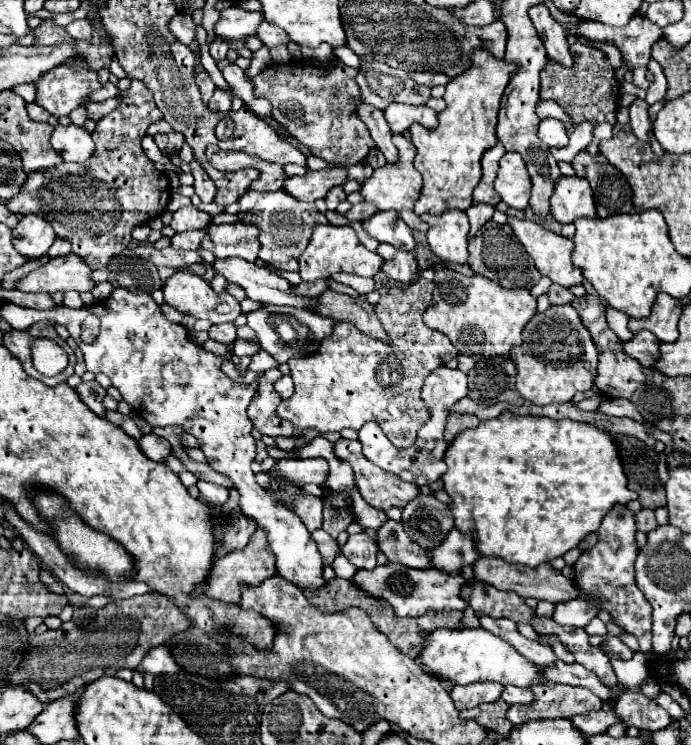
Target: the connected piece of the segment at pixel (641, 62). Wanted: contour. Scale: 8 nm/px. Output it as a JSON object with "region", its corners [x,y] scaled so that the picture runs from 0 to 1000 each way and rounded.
{"region":[[[920,19],[903,38],[880,38],[877,32],[863,30],[839,30],[839,43],[854,54],[886,56],[897,64],[903,83],[912,94],[923,89],[935,89],[941,81],[941,67],[949,54],[958,51],[958,38],[944,32],[935,21]]]}

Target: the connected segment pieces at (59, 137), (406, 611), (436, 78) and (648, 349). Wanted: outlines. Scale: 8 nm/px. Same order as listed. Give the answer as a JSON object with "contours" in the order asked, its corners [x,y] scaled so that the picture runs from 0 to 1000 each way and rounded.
{"contours":[[[[81,169],[75,177],[75,199],[96,217],[124,217],[136,204],[133,183],[116,169]]],[[[559,757],[559,760],[544,760],[541,765],[518,765],[515,773],[509,776],[509,781],[521,789],[527,789],[535,800],[541,803],[556,803],[562,805],[570,819],[573,827],[614,827],[616,819],[643,819],[643,816],[660,816],[660,819],[671,819],[677,813],[677,808],[666,800],[666,789],[671,784],[686,784],[689,779],[680,776],[674,779],[666,768],[660,770],[648,770],[648,768],[637,768],[631,762],[619,762],[619,765],[599,765],[599,762],[588,762],[582,757]]],[[[593,97],[590,102],[596,102],[596,107],[602,107],[605,113],[614,113],[619,118],[625,118],[631,113],[648,113],[648,105],[637,97]]],[[[938,443],[918,448],[918,454],[900,464],[906,475],[929,486],[929,491],[944,491],[955,481],[955,456],[949,456],[949,451]]]]}

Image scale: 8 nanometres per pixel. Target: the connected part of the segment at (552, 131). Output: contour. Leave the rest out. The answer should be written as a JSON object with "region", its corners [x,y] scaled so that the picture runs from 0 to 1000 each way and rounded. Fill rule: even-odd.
{"region":[[[790,158],[781,164],[779,183],[784,185],[787,193],[793,193],[799,199],[816,199],[822,193],[822,177],[819,177],[816,166],[802,158]]]}

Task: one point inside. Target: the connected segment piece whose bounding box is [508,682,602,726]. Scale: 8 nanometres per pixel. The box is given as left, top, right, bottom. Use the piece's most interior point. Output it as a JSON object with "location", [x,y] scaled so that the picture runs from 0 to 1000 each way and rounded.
{"location":[800,940]}

